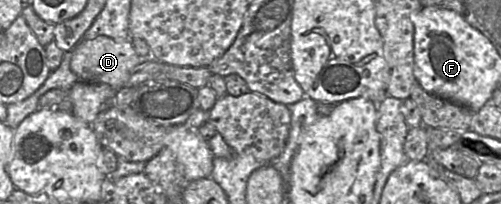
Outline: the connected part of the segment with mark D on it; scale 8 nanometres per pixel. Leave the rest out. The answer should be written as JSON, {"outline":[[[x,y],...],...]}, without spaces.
{"outline":[[[97,36],[89,40],[81,40],[72,50],[71,70],[77,75],[78,81],[103,83],[115,89],[125,86],[132,70],[151,57],[139,56],[130,40],[116,42],[107,36]]]}

